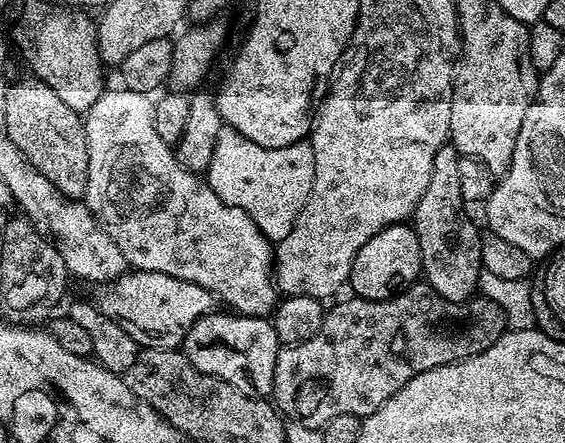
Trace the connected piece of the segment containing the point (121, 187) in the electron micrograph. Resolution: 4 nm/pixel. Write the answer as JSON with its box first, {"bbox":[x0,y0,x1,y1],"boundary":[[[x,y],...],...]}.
{"bbox":[85,90,277,317],"boundary":[[[104,90],[103,96],[85,112],[85,137],[89,149],[89,181],[87,182],[87,194],[85,202],[87,208],[95,215],[95,220],[103,226],[105,233],[113,237],[117,249],[126,257],[128,264],[137,271],[152,271],[153,273],[165,273],[169,277],[177,277],[181,281],[189,281],[193,285],[201,285],[210,295],[215,296],[220,304],[228,303],[232,312],[240,315],[257,315],[267,317],[274,312],[277,306],[277,288],[273,282],[273,243],[261,233],[261,229],[241,209],[221,201],[217,193],[200,176],[186,171],[177,161],[172,144],[161,141],[157,129],[153,129],[153,109],[155,104],[150,94],[142,91],[120,91]]]}

